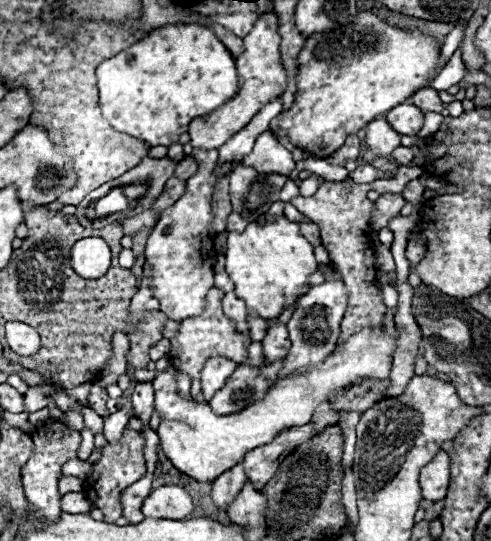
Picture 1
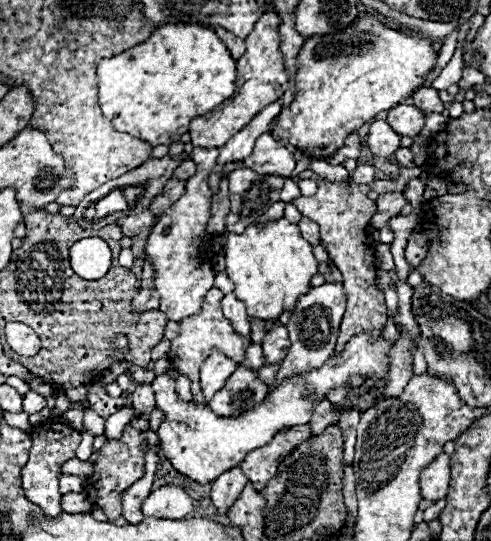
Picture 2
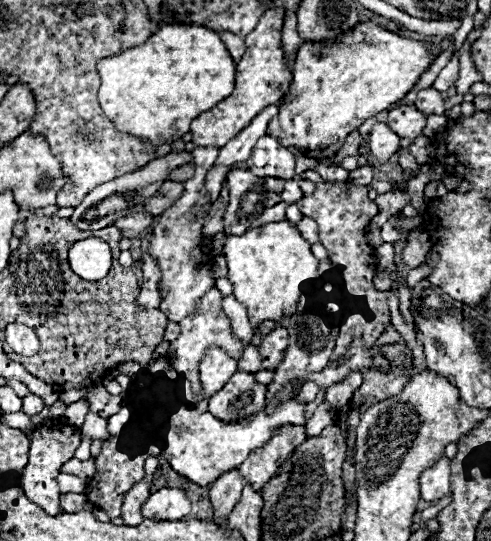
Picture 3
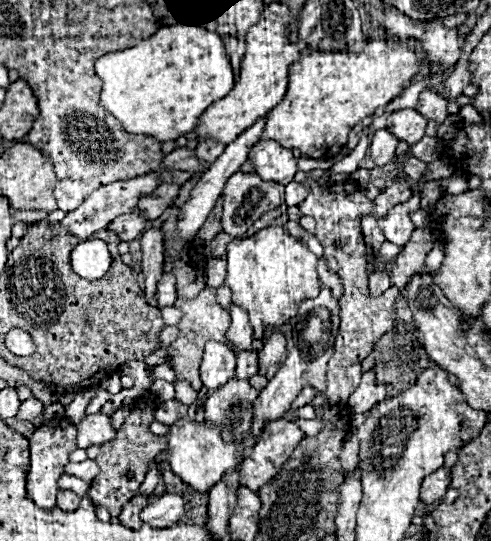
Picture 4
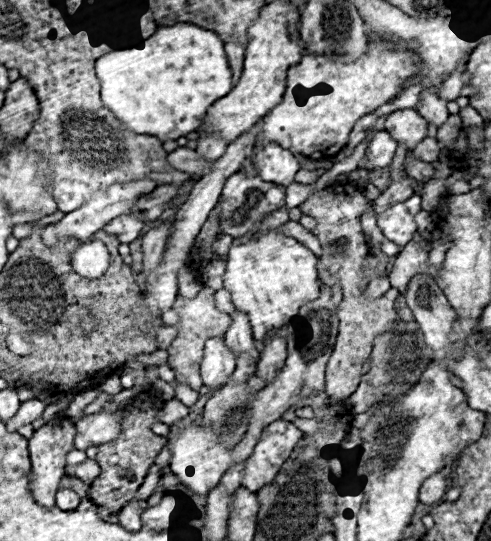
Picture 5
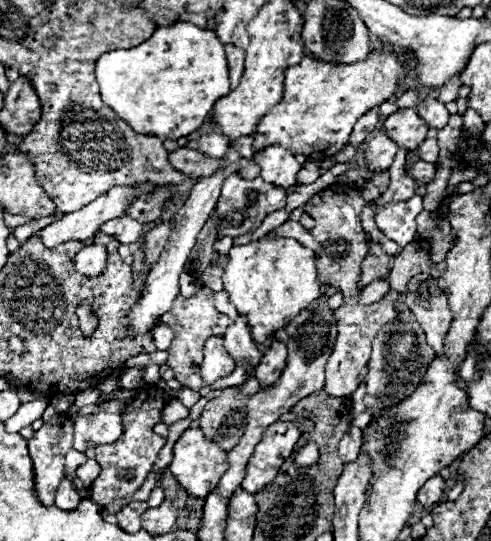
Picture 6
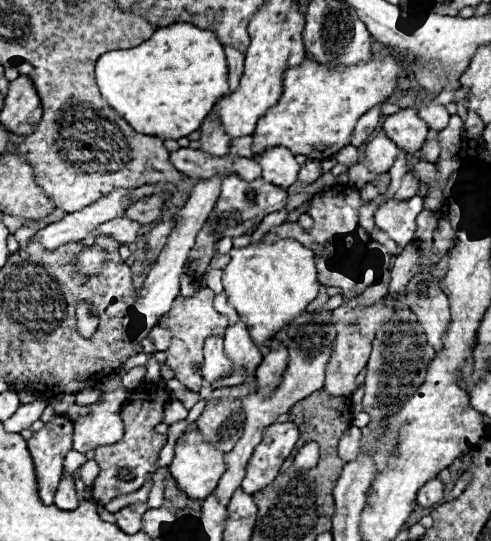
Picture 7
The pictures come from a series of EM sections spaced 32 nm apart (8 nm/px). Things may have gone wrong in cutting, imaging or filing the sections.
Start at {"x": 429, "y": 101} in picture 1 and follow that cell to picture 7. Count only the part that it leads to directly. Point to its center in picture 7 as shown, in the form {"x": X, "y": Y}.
{"x": 437, "y": 119}

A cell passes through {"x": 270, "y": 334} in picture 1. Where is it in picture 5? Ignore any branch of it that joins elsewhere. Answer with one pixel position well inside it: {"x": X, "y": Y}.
{"x": 272, "y": 361}

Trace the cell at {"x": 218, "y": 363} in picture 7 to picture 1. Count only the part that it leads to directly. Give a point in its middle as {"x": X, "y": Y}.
{"x": 216, "y": 370}

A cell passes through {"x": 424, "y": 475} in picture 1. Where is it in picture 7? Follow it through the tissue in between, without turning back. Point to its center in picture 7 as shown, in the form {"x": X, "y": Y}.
{"x": 430, "y": 496}

